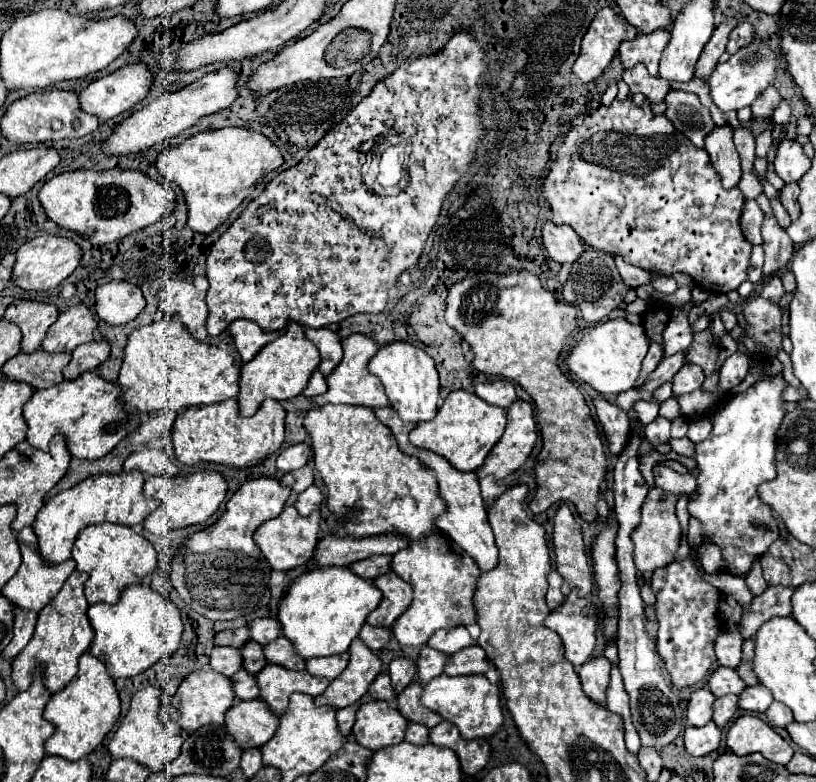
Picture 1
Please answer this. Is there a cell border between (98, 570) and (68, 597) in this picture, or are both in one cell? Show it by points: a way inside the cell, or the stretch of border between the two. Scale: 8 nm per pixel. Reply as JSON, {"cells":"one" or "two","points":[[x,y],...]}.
{"cells":"two","points":[[76,569],[79,570],[79,572],[84,572],[88,574],[88,580],[85,582],[84,593],[87,602],[90,605]]}

